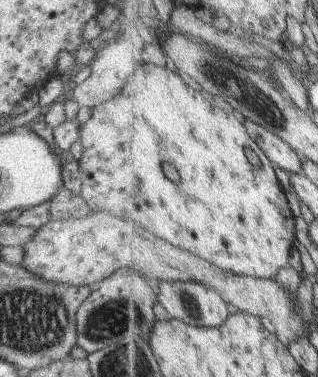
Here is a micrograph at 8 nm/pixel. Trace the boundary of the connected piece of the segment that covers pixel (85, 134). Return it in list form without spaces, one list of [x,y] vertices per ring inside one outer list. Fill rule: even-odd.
[[[149,66],[147,72],[149,74],[145,74],[145,82],[141,78],[139,86],[123,86],[120,89],[113,89],[109,100],[94,106],[91,109],[90,118],[81,126],[78,132],[78,140],[82,146],[81,154],[78,158],[81,181],[80,197],[92,211],[99,208],[99,211],[105,210],[111,216],[121,216],[121,218],[125,218],[129,222],[139,220],[139,224],[143,224],[147,230],[163,236],[165,240],[175,244],[175,246],[191,251],[195,256],[208,260],[210,263],[220,266],[227,271],[258,279],[275,280],[280,270],[289,267],[289,256],[291,256],[291,248],[296,245],[296,239],[295,218],[291,214],[287,196],[281,192],[281,184],[277,182],[277,174],[275,174],[273,163],[267,160],[266,153],[261,150],[260,146],[255,144],[255,152],[257,152],[257,156],[261,160],[261,168],[255,168],[255,164],[251,164],[251,160],[247,156],[247,142],[249,142],[250,132],[245,128],[246,124],[243,124],[241,120],[237,120],[235,116],[231,116],[229,112],[225,112],[223,108],[213,106],[213,102],[209,102],[201,92],[193,90],[193,88],[183,82],[183,78],[177,72],[160,66]],[[157,82],[161,84],[161,88],[157,92],[159,98],[155,102],[155,88],[151,92],[151,86],[155,86]],[[165,164],[173,164],[181,172],[183,180],[181,182],[169,180],[167,174],[165,174],[165,168],[163,168]]]

